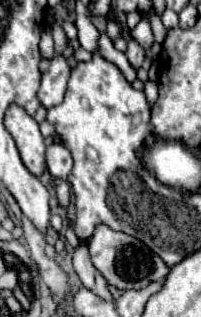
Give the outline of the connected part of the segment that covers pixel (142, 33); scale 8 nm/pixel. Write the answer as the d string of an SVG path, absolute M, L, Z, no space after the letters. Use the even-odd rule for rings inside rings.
M144 17L144 19L132 29L130 35L132 35L144 49L150 49L152 43L154 43L154 37L152 37L152 29L150 29L150 21L148 21L148 17Z

